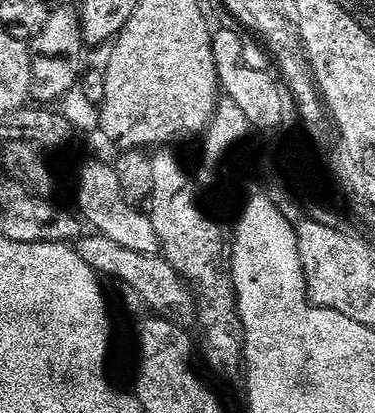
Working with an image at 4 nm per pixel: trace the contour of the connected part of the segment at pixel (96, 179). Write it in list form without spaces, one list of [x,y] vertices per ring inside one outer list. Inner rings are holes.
[[[95,159],[89,160],[79,171],[79,207],[96,232],[126,249],[154,255],[160,250],[156,224],[149,216],[142,215],[134,207],[135,203],[124,195],[118,175],[114,166],[106,167]]]

